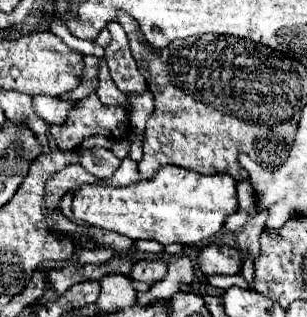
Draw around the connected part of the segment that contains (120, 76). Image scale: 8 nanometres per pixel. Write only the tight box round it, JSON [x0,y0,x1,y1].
[105,22,147,94]

